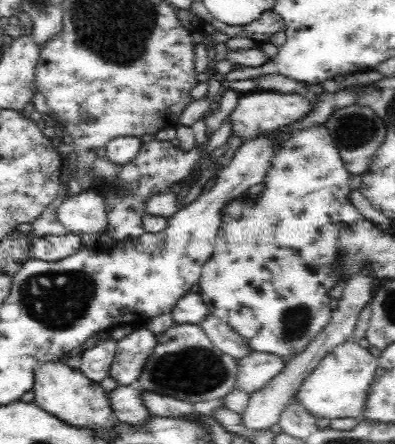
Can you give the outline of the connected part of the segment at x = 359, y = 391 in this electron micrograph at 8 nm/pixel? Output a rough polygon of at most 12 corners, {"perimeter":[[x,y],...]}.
{"perimeter":[[341,343],[294,401],[315,418],[360,419],[377,364]]}

